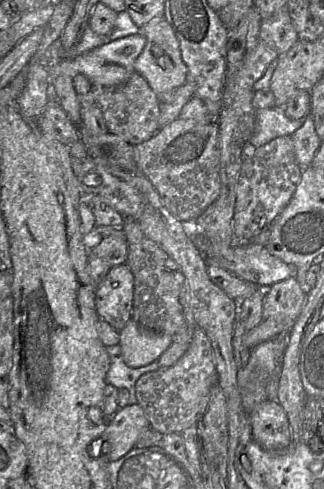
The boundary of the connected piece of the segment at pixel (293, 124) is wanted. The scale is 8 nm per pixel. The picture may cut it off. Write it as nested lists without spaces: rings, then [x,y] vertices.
[[[282,107],[258,108],[255,129],[247,145],[257,148],[276,137],[291,136],[302,124],[303,119],[288,118]]]

